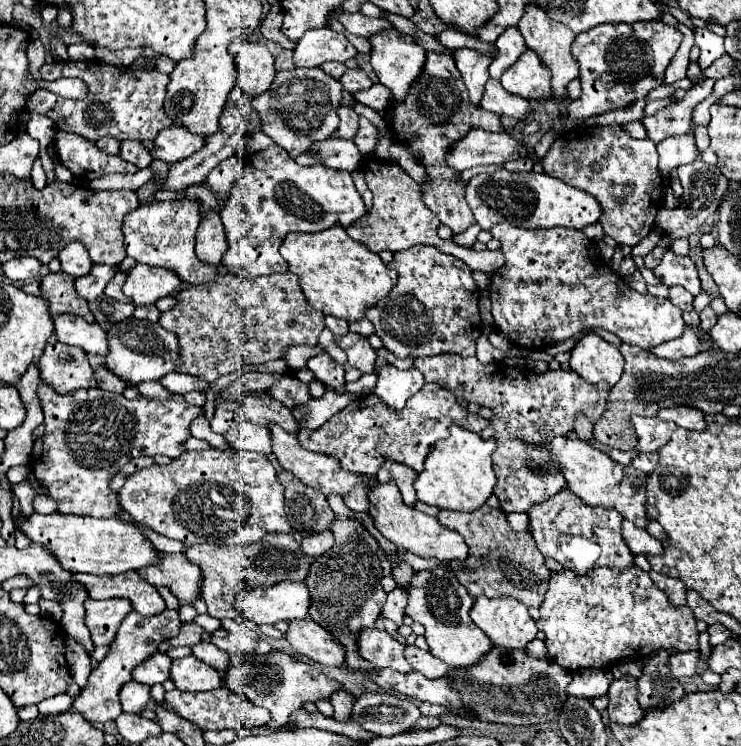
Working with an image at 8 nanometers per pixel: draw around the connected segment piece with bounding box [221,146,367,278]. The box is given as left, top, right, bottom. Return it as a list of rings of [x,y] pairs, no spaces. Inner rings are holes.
[[[269,146],[257,154],[253,154],[245,166],[243,176],[237,180],[229,202],[221,210],[221,220],[227,232],[229,250],[225,252],[221,264],[241,278],[257,278],[269,276],[275,272],[287,272],[287,262],[281,258],[279,248],[289,232],[321,232],[339,222],[343,228],[349,228],[361,216],[365,216],[367,206],[359,196],[351,174],[345,170],[333,170],[327,166],[299,166],[293,158],[283,152],[279,146]]]

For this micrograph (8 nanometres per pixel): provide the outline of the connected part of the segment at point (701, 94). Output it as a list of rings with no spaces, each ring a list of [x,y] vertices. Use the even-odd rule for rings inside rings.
[[[707,78],[703,80],[701,84],[693,86],[685,98],[681,102],[675,102],[663,110],[659,110],[655,116],[651,118],[643,118],[643,126],[647,130],[647,136],[659,144],[663,142],[665,138],[669,136],[675,136],[675,134],[685,134],[685,132],[691,132],[693,130],[693,124],[691,124],[691,112],[693,108],[711,94],[713,90],[713,84],[715,80]]]

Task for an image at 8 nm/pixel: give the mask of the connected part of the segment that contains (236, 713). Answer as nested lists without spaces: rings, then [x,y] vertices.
[[[227,686],[215,688],[211,692],[197,692],[197,694],[173,690],[173,692],[165,694],[165,700],[173,706],[173,710],[181,718],[197,724],[201,730],[223,730],[223,728],[239,730],[239,728],[265,726],[269,722],[269,712],[265,708],[259,708],[259,706],[251,704],[245,696],[241,696],[237,692],[231,692]]]

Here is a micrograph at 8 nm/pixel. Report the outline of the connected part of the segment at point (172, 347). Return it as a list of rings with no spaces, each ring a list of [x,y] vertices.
[[[131,316],[119,324],[113,324],[107,330],[107,340],[109,354],[105,356],[105,362],[123,380],[161,380],[163,376],[175,372],[179,366],[179,336],[175,336],[175,332],[167,332],[157,322],[137,320]]]

